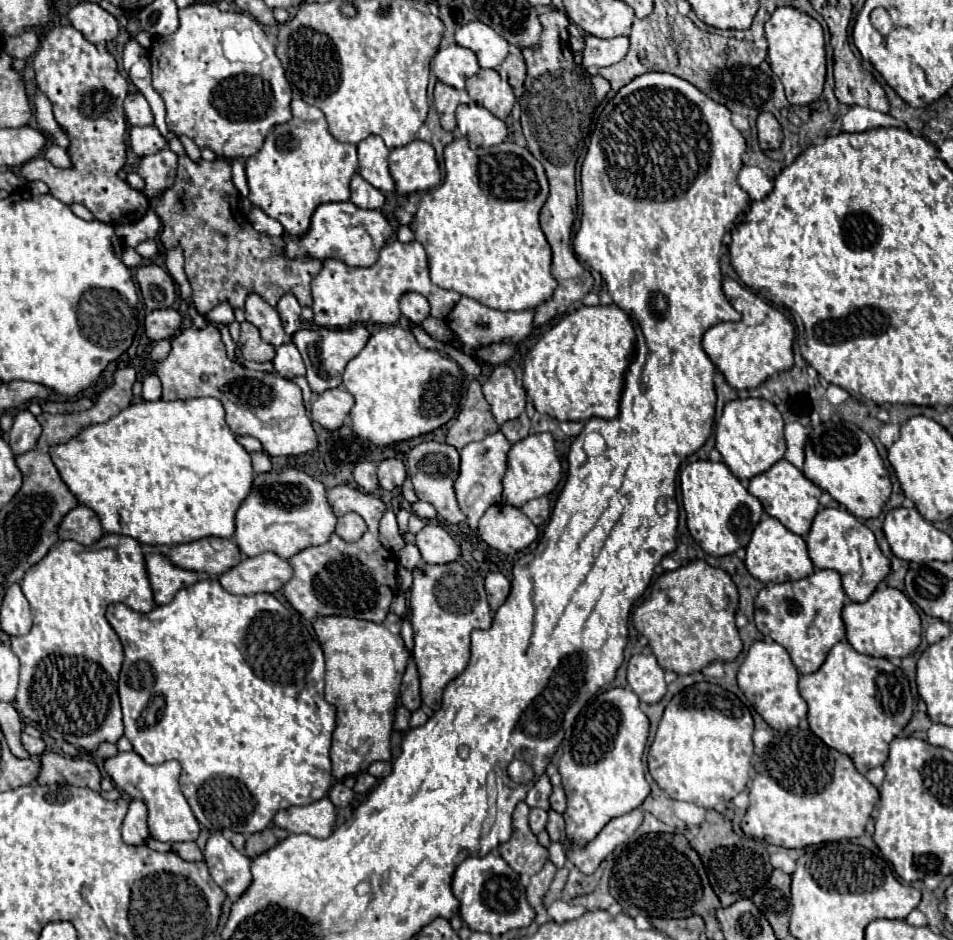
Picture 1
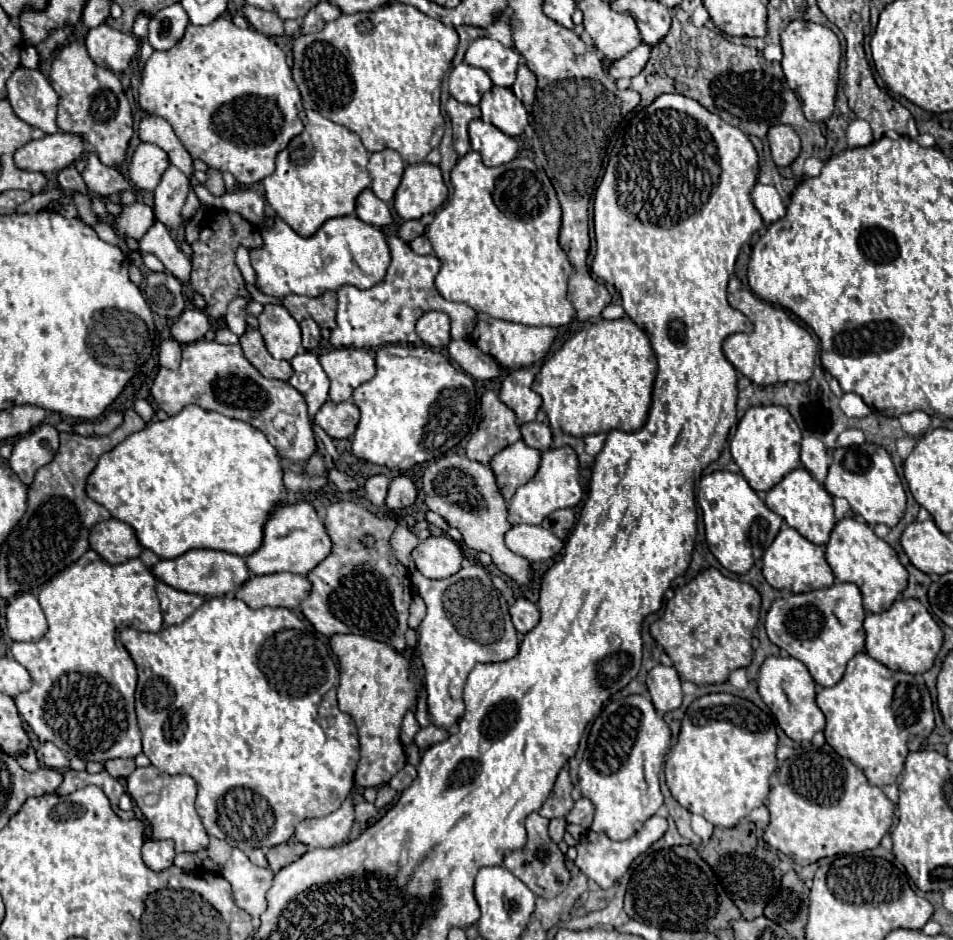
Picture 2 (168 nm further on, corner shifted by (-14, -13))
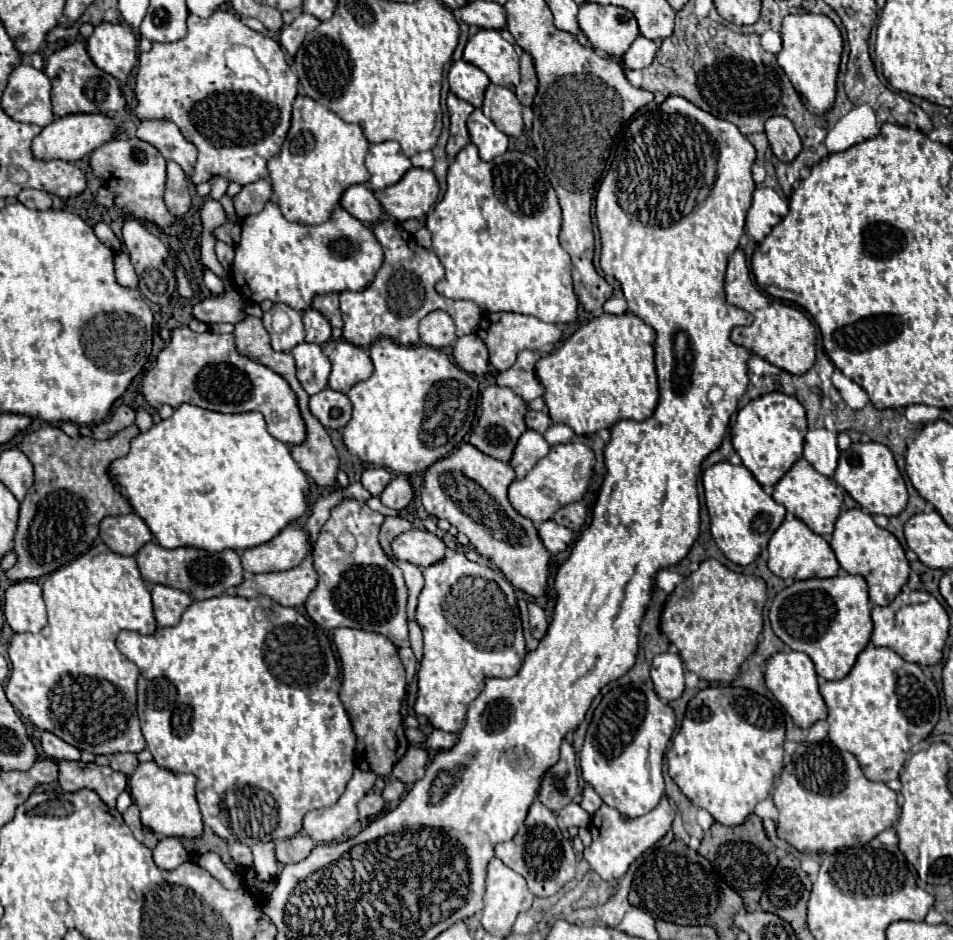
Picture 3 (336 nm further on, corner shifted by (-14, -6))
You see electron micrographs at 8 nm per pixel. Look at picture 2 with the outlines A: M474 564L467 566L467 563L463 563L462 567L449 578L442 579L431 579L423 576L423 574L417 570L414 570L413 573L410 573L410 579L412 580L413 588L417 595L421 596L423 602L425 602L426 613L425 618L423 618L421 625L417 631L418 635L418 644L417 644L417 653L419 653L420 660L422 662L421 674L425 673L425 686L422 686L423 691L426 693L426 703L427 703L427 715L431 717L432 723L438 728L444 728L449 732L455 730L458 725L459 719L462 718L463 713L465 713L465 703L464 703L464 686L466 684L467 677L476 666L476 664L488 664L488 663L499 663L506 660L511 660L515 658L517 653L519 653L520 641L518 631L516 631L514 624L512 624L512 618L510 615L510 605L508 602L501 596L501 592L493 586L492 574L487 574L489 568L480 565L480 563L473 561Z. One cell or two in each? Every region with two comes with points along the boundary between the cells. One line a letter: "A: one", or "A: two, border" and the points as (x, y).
A: one

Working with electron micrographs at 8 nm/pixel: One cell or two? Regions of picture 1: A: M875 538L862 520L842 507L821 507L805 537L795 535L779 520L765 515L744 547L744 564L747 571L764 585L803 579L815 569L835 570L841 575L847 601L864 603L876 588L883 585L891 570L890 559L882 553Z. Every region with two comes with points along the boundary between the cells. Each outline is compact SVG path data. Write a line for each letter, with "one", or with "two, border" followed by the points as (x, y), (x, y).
A: two, border (805, 537), (807, 554), (815, 568)

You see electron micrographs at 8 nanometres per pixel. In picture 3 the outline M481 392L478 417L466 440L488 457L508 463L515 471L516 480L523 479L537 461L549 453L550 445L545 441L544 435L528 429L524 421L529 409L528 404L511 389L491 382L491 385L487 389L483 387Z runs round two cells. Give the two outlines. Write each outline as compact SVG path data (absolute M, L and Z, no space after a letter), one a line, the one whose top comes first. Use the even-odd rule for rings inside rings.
M491 382L487 389L483 387L481 392L481 406L478 417L466 440L488 457L508 463L519 437L528 429L524 421L529 409L528 404L508 387L499 387L494 382Z
M531 429L525 430L515 444L515 450L508 462L515 471L516 480L523 479L537 461L545 457L549 451L550 445L545 441L544 435Z

